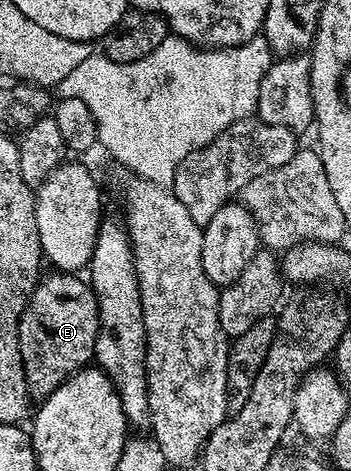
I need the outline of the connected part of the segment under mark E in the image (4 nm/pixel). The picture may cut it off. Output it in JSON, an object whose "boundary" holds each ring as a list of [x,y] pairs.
{"boundary":[[[75,273],[44,274],[35,285],[35,291],[27,298],[23,315],[19,318],[19,352],[27,382],[27,394],[32,400],[42,401],[50,397],[71,375],[82,371],[95,358],[95,342],[99,332],[99,306],[90,282]]]}

